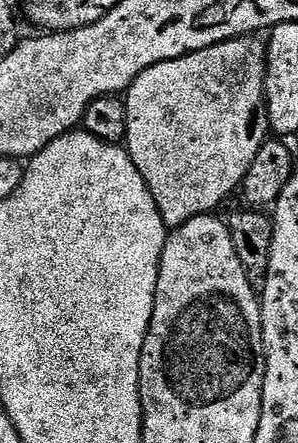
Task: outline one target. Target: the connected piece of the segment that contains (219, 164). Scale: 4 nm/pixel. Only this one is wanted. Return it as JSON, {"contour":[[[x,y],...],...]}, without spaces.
{"contour":[[[257,34],[242,35],[238,39],[229,39],[220,45],[212,45],[208,49],[194,51],[190,55],[185,55],[172,61],[164,61],[160,65],[152,65],[140,77],[134,79],[129,91],[125,92],[124,100],[127,107],[127,131],[124,138],[124,146],[129,151],[136,169],[144,177],[144,181],[150,187],[156,205],[160,209],[162,219],[165,221],[167,228],[182,227],[192,217],[197,215],[209,215],[218,207],[230,194],[237,192],[242,186],[242,180],[252,169],[260,149],[268,142],[266,130],[271,130],[270,112],[268,110],[268,47],[265,42],[262,43]]]}

